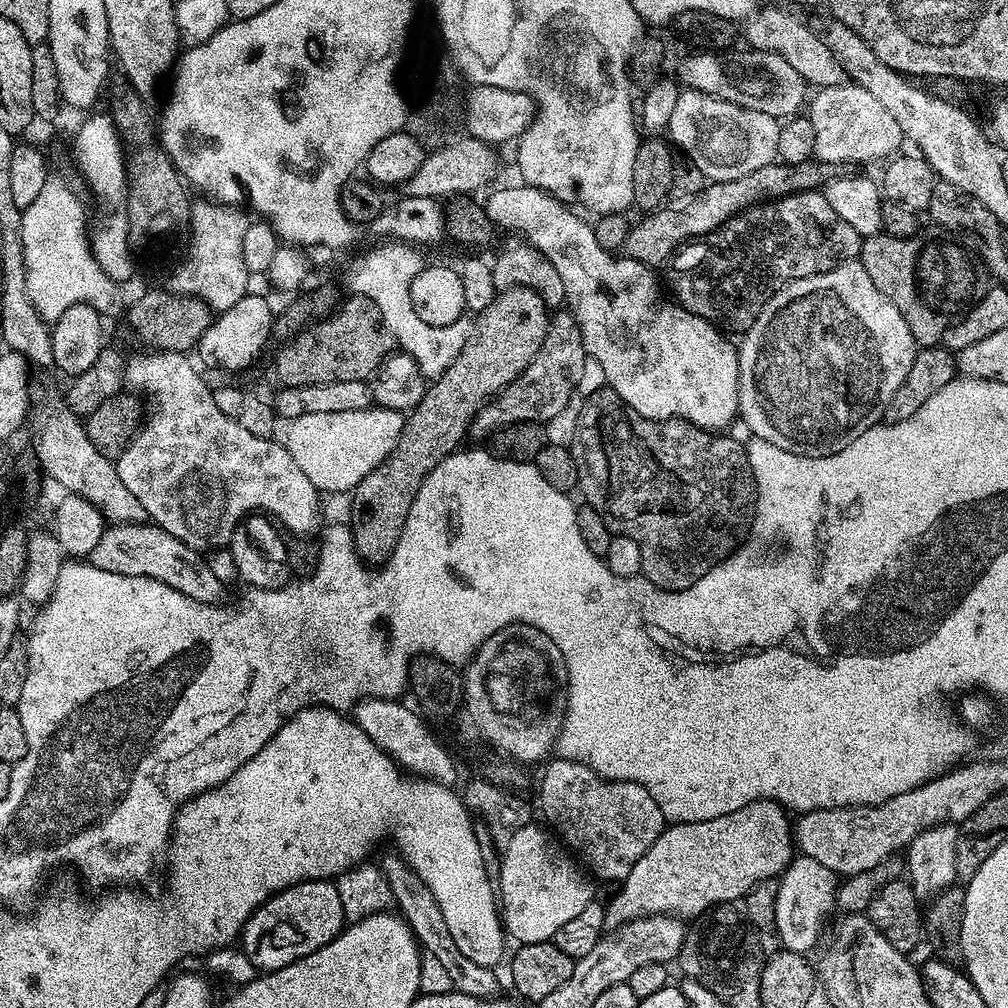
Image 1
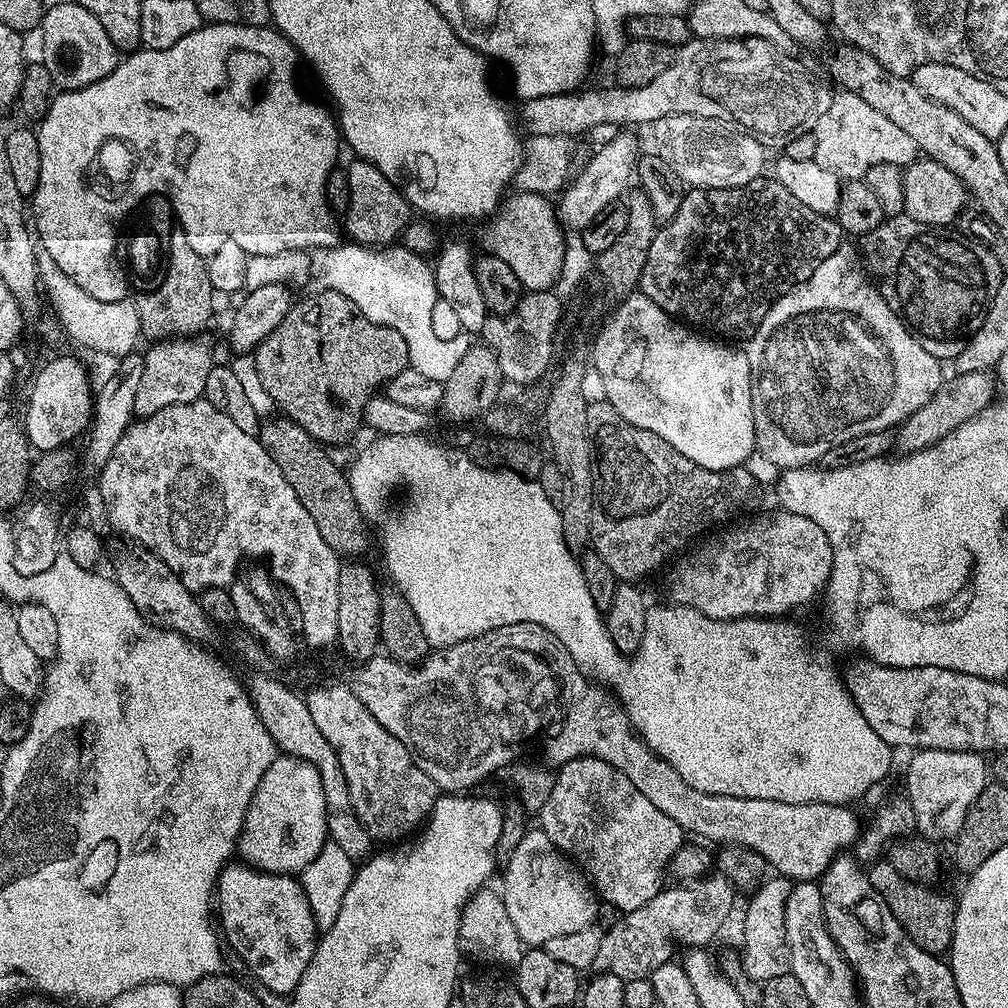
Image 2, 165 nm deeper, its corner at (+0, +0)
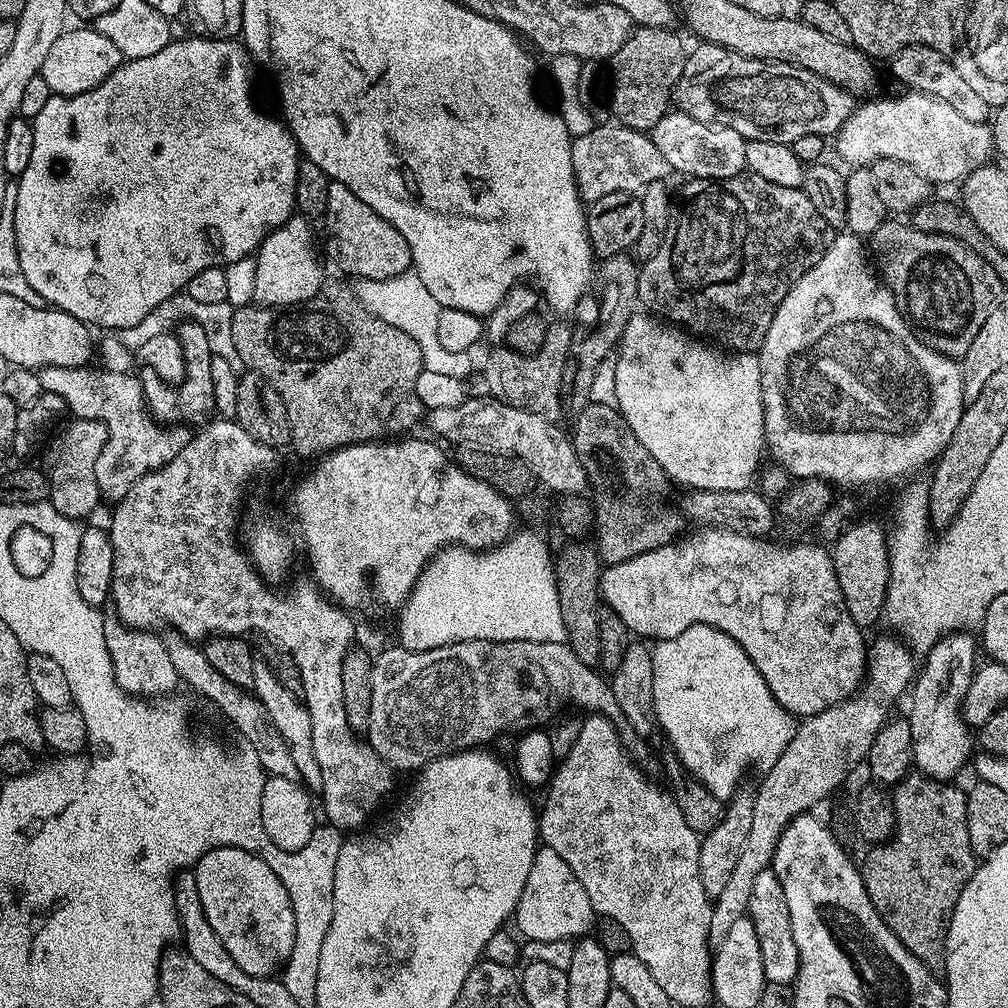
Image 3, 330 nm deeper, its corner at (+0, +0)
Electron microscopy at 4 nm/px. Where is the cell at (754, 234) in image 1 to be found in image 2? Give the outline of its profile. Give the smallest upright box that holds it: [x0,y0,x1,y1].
[638,178,845,342]

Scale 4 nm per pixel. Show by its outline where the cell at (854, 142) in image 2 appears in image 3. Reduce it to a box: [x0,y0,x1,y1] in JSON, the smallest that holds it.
[834,90,994,186]

